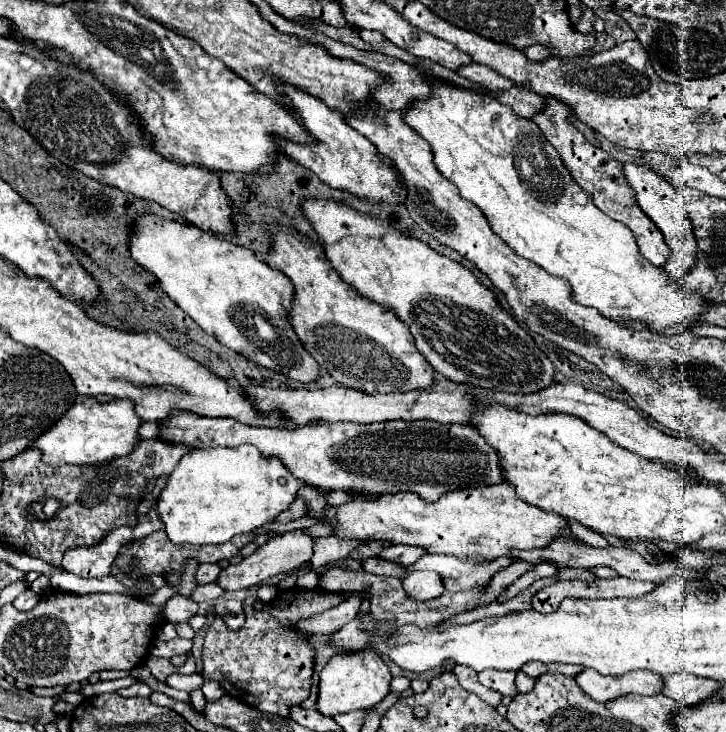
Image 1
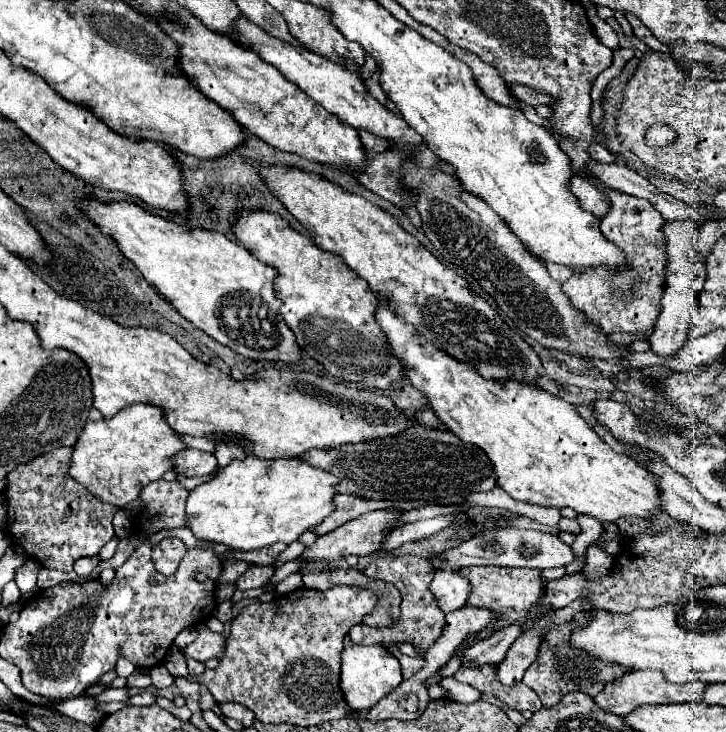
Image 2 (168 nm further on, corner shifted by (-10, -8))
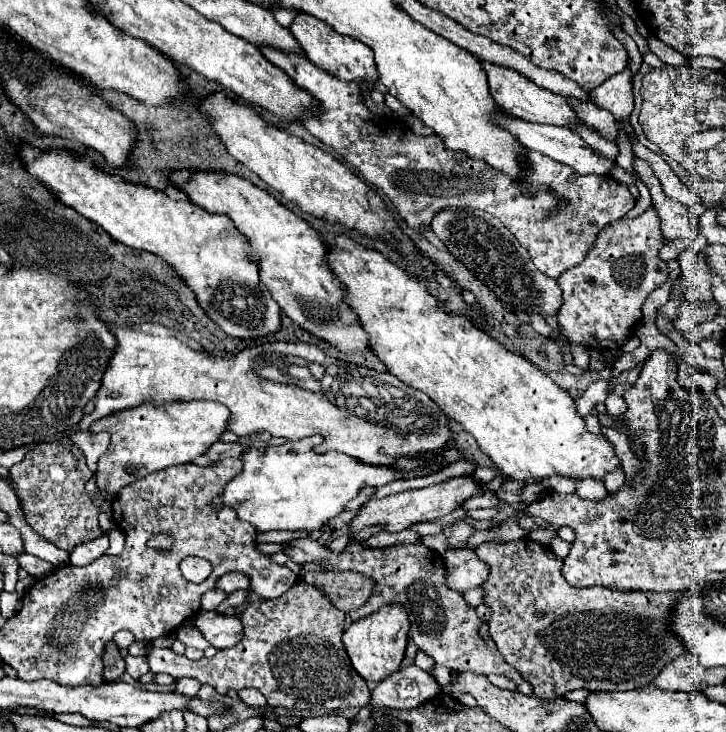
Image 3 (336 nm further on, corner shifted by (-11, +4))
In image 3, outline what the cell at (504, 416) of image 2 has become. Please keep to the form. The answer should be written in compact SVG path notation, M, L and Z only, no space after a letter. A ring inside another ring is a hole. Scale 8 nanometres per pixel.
M337 234L335 244L329 246L327 266L345 284L345 302L357 314L361 328L367 332L367 346L371 352L393 376L425 392L449 418L457 420L467 432L471 432L479 448L489 454L501 474L521 482L529 478L547 478L551 474L563 474L571 480L603 480L609 470L621 466L613 444L605 436L593 436L585 430L583 418L575 412L573 398L543 370L523 356L507 350L465 316L445 312L443 304L437 302L437 298L431 296L417 278L393 264L387 256L357 244L347 234Z

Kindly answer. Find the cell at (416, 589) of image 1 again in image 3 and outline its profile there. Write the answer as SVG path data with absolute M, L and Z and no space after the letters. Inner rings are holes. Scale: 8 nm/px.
M447 550L443 554L447 566L447 584L457 592L467 592L469 588L481 586L489 576L489 564L477 558L473 550Z

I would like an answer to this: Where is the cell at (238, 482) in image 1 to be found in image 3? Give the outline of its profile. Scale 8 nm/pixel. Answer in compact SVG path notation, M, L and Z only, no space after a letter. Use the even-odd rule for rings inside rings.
M319 435L307 437L296 442L285 442L283 446L267 446L267 448L251 448L241 456L243 472L237 480L231 480L215 506L231 506L237 510L237 516L245 522L255 524L261 532L269 530L317 530L327 524L333 516L341 514L345 506L357 498L359 490L365 486L385 486L393 480L427 476L442 469L443 462L448 465L463 460L462 450L451 448L444 452L435 462L424 468L399 472L381 466L367 466L347 454L329 450L325 454L317 454L314 447L322 442Z

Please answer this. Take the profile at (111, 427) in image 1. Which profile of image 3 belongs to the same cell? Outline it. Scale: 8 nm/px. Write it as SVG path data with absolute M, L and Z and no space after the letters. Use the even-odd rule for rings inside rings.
M191 400L165 406L141 404L139 408L121 410L93 422L89 428L91 432L107 430L111 434L107 454L99 458L99 468L95 474L97 486L115 496L119 488L135 482L137 478L143 478L145 474L193 462L221 440L221 434L227 430L229 414L231 412L219 402Z

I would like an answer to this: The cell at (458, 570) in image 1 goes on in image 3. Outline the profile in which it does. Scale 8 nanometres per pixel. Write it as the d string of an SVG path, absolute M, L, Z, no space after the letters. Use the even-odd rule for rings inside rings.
M535 540L507 544L485 542L475 548L475 554L491 566L489 578L483 584L485 604L493 610L489 620L491 638L495 640L505 662L531 684L533 694L541 700L561 698L565 692L575 688L595 692L645 688L663 670L663 666L689 650L685 642L671 630L671 610L683 592L631 592L609 586L569 586L561 574L563 560L559 560L549 546L543 546ZM535 610L543 610L545 616L537 618Z

